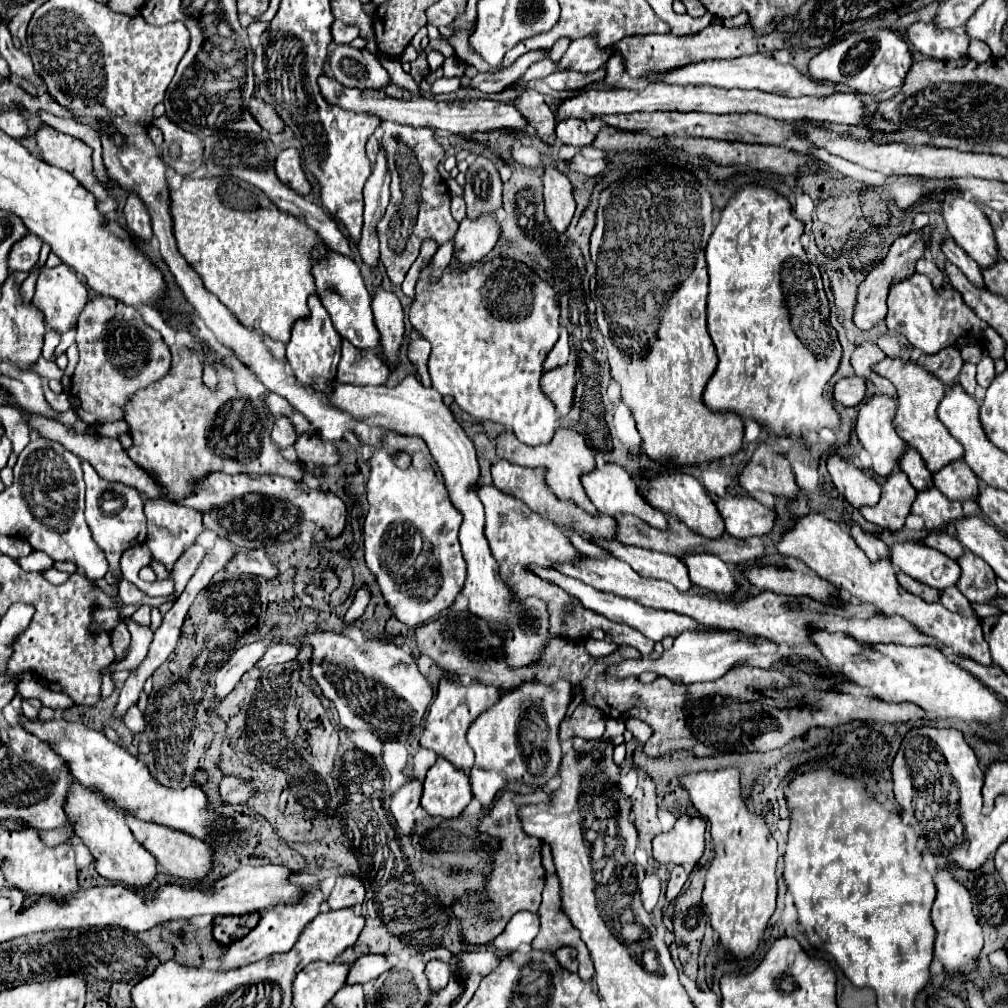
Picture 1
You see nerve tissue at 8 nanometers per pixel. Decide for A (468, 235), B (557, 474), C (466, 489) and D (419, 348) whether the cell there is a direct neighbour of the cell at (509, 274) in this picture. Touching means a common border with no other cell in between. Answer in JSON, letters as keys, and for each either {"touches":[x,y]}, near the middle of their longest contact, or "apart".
{"A":{"touches":[464,266]},"B":{"touches":[527,443]},"C":{"touches":[436,390]},"D":{"touches":[428,354]}}

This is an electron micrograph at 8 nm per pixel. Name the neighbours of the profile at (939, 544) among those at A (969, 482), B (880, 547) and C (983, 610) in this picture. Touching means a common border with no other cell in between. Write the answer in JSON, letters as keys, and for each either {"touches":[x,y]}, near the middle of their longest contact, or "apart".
{"A":"apart","B":"apart","C":"apart"}

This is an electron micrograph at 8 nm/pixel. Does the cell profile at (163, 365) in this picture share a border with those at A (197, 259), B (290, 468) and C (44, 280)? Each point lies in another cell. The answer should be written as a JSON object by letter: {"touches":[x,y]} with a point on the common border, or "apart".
{"A":"apart","B":{"touches":[151,383]},"C":{"touches":[80,314]}}

